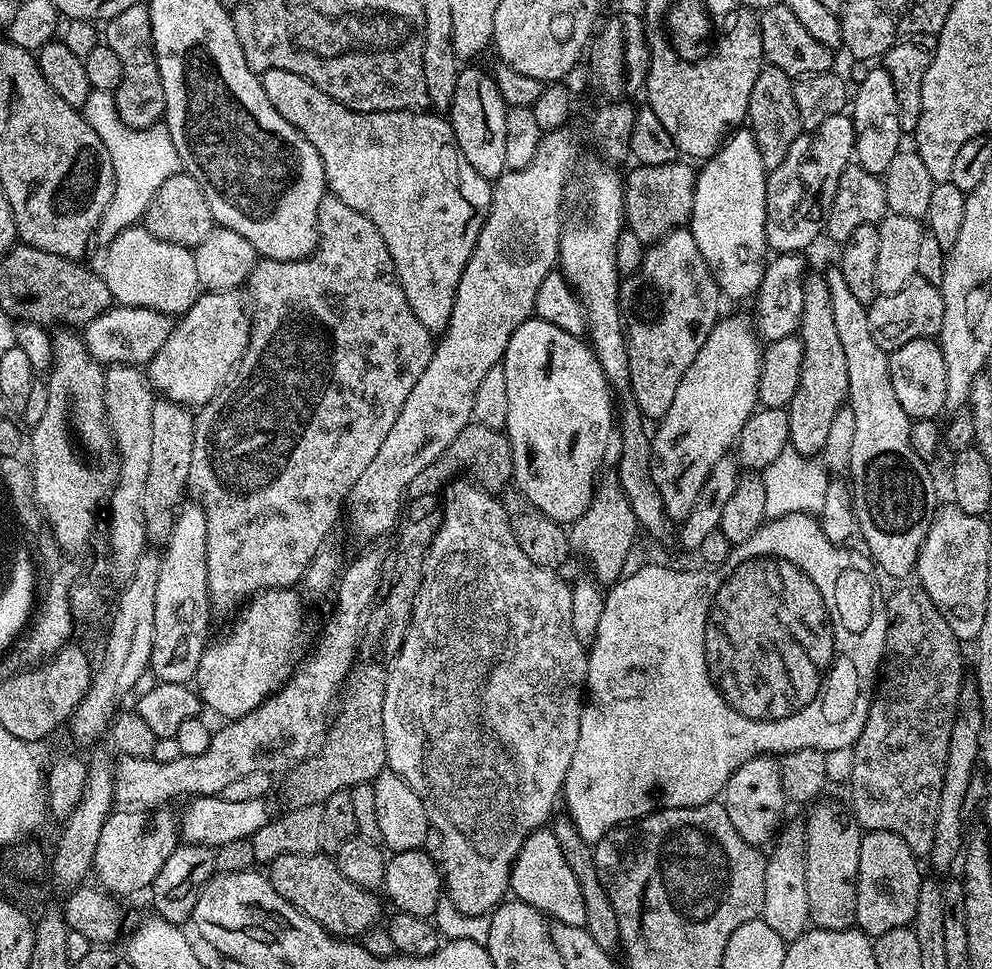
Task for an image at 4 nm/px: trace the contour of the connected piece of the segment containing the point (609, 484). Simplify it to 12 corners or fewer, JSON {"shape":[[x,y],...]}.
{"shape":[[612,474],[570,526],[570,548],[611,586],[638,525]]}

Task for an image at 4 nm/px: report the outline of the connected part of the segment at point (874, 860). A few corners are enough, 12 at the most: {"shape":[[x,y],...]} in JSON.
{"shape":[[898,834],[860,837],[855,927],[909,927],[920,864]]}

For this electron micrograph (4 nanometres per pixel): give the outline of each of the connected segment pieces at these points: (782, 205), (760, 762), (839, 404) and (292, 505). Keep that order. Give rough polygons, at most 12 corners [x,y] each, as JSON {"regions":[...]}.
{"regions":[[[851,115],[801,131],[766,182],[766,242],[803,253],[854,156]],[[742,762],[722,803],[746,842],[767,845],[786,807],[779,763]],[[805,275],[802,374],[786,409],[816,458],[848,399],[846,353],[823,275]],[[325,194],[248,275],[187,491],[212,608],[299,585],[432,357]]]}

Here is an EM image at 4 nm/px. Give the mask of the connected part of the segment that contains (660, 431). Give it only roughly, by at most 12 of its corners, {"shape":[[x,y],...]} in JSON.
{"shape":[[717,319],[650,440],[673,522],[758,407],[762,341]]}

